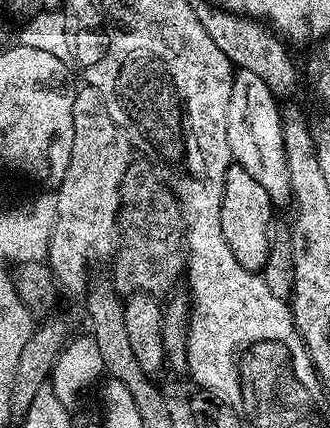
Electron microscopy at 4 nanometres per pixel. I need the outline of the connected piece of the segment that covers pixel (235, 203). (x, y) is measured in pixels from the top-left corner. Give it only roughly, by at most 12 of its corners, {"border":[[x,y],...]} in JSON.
{"border":[[232,163],[221,231],[233,259],[259,273],[273,206],[265,187]]}

